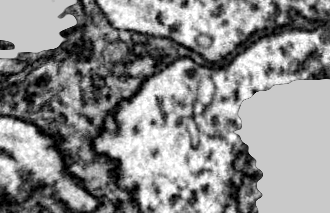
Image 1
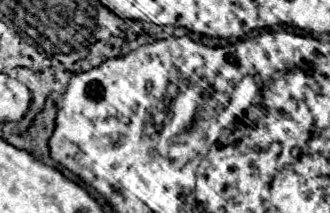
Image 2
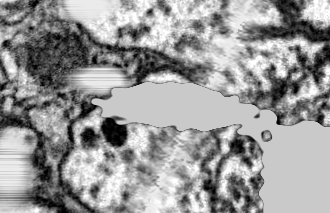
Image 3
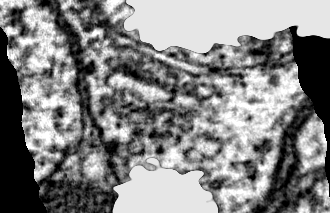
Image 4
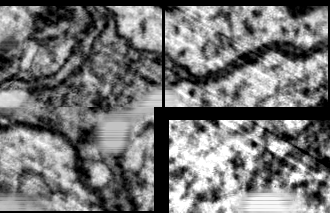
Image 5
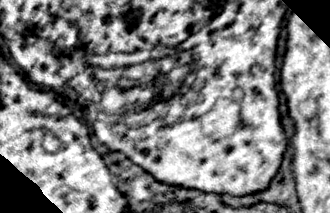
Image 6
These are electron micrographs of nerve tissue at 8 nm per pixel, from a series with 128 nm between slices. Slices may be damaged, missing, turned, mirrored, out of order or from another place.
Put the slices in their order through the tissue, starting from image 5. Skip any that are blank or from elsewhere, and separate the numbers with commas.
5, 1, 3, 2, 6, 4

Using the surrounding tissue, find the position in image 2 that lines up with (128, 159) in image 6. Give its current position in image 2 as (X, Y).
(145, 37)

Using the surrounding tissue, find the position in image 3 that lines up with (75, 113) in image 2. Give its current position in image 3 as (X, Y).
(73, 139)

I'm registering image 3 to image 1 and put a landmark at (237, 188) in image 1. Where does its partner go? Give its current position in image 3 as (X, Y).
(228, 195)

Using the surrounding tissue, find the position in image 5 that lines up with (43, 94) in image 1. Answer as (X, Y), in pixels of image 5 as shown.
(37, 101)

